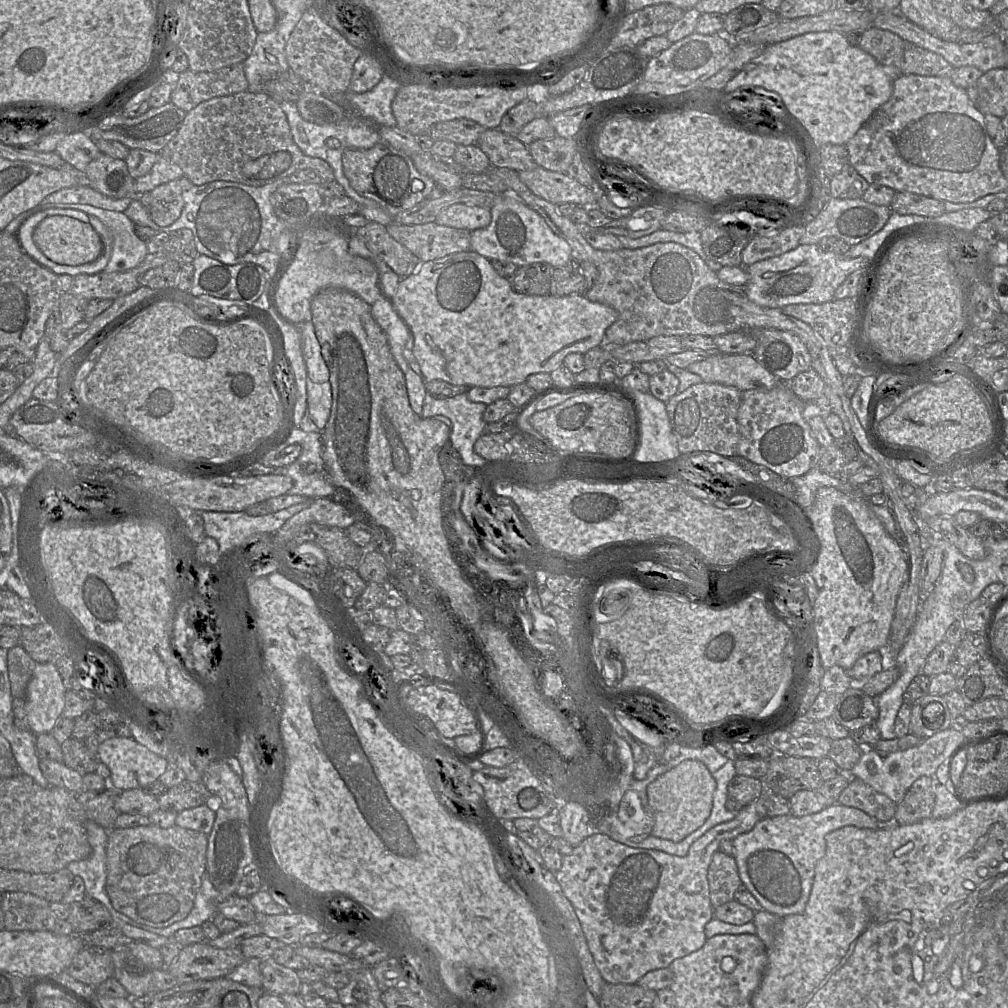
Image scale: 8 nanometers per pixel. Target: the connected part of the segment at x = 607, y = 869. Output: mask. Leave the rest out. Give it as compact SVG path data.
M763 782L763 792L759 798L745 805L737 813L736 817L730 821L720 823L709 829L690 846L687 855L683 857L671 855L659 850L629 847L600 833L588 836L577 847L574 847L571 854L562 857L562 866L555 873L556 880L576 912L594 962L606 983L636 984L646 973L669 967L674 960L687 956L704 945L707 939L705 935L705 925L714 918L714 909L710 902L709 884L707 879L712 856L719 849L722 840L733 840L738 835L749 832L758 821L766 817L765 801L767 798L767 788Z

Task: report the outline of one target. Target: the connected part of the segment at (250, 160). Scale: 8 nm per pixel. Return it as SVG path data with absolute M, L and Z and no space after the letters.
M244 91L227 96L214 97L204 102L201 102L195 108L193 108L192 110L186 113L182 125L179 128L176 135L165 145L163 149L161 149L161 151L155 153L164 156L172 163L178 165L182 169L183 175L187 177L194 185L202 185L212 181L223 180L223 181L239 182L249 186L258 187L258 186L274 183L277 180L283 180L284 178L293 174L295 171L303 170L303 169L312 169L316 171L320 175L322 181L335 180L333 170L326 161L320 158L307 156L301 151L301 149L297 146L297 144L293 140L286 114L282 110L280 103L276 101L272 96L264 92Z

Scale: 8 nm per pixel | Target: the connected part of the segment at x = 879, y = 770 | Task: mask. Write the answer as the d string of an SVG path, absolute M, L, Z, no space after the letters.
M960 722L923 739L920 745L897 752L877 752L874 748L864 748L859 761L851 769L851 778L859 778L876 791L885 794L896 804L900 803L913 782L921 776L933 777L940 764L953 756L965 740Z

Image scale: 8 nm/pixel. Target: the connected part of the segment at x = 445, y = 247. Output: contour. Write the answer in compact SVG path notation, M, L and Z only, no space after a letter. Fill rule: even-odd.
M436 222L415 225L390 223L388 234L410 250L421 262L470 250L471 232L439 225Z

